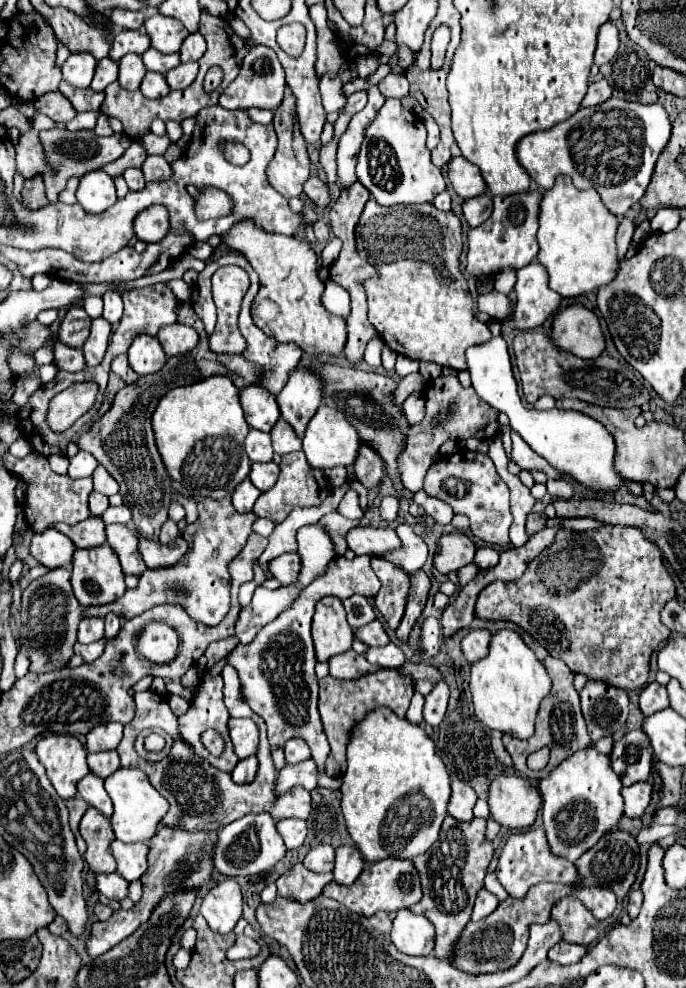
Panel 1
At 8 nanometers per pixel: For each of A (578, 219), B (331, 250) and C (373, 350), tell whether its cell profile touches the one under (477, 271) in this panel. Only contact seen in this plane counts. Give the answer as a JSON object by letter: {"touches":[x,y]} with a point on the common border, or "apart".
{"A":{"touches":[538,225]},"B":"apart","C":"apart"}

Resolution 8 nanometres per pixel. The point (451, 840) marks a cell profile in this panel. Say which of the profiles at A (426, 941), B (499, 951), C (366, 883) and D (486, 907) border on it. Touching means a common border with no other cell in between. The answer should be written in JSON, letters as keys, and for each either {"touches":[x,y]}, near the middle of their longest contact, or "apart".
{"A":{"touches":[432,925]},"B":{"touches":[457,937]},"C":{"touches":[420,883]},"D":{"touches":[474,901]}}

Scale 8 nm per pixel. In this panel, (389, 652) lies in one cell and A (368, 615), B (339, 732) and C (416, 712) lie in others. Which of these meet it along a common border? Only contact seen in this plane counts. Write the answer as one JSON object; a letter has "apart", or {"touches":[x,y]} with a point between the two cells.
{"A":"apart","B":{"touches":[388,666]},"C":"apart"}

